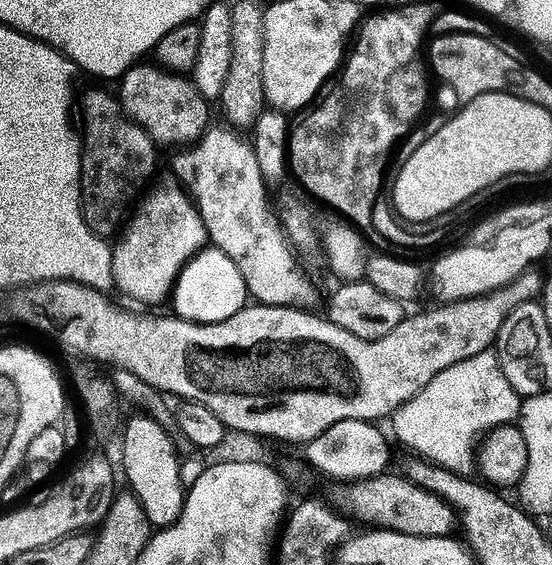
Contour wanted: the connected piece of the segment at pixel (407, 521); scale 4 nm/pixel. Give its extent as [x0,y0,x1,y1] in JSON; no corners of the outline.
[334,475,458,538]

